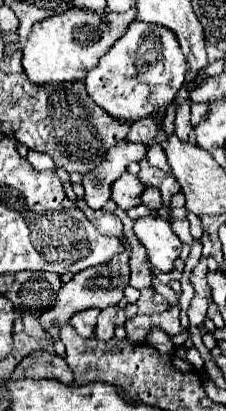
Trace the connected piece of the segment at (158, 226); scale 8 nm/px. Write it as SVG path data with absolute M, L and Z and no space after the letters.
M139 218L135 220L135 234L139 242L147 248L149 262L159 272L173 272L175 260L181 254L181 240L171 230L169 222L163 218Z

